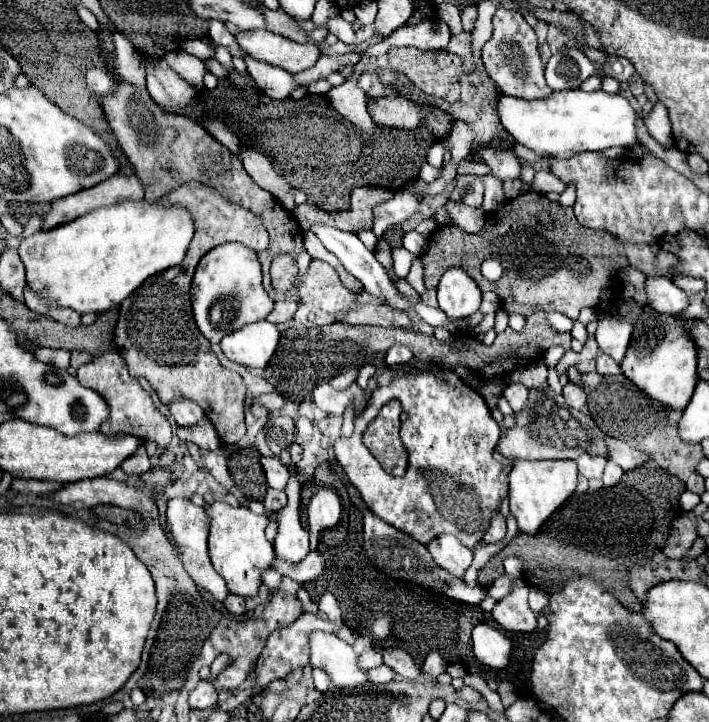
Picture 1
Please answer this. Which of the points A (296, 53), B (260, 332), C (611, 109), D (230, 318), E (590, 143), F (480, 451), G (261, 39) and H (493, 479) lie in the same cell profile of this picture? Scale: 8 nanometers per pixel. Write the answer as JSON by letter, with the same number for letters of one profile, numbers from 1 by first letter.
{"A":1,"B":2,"C":3,"D":4,"E":3,"F":5,"G":1,"H":5}

